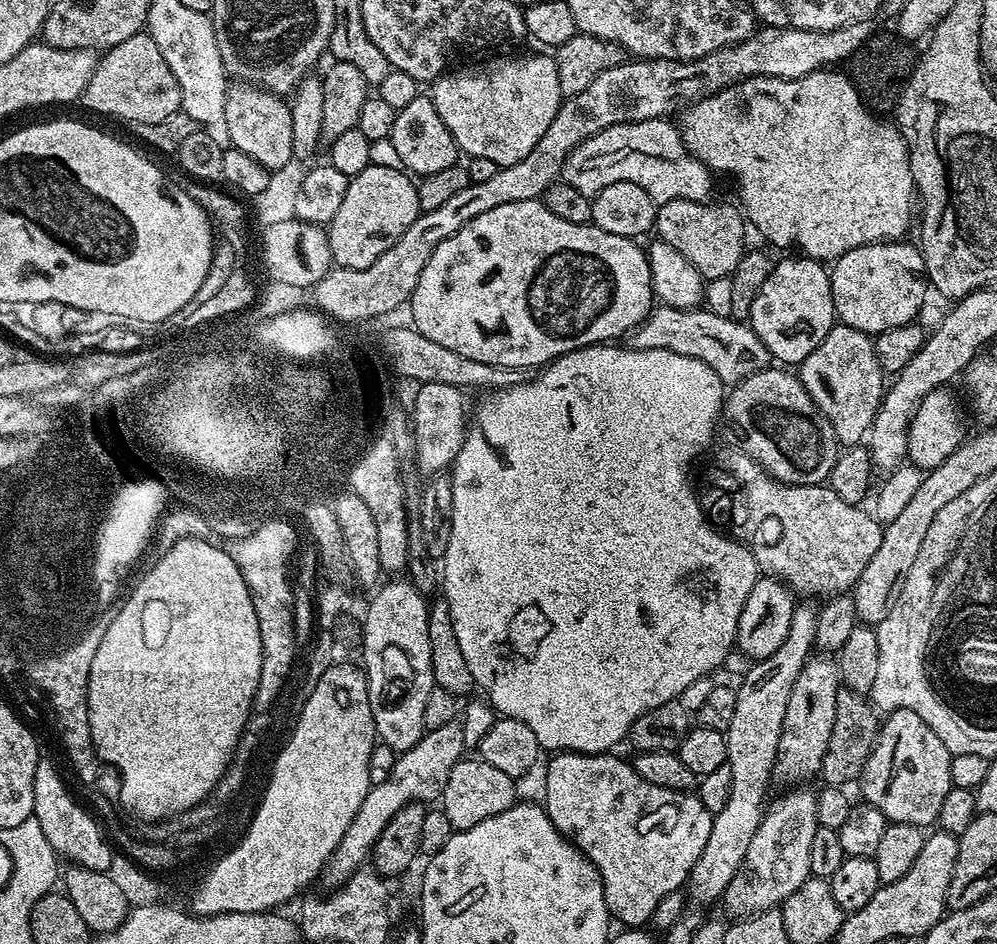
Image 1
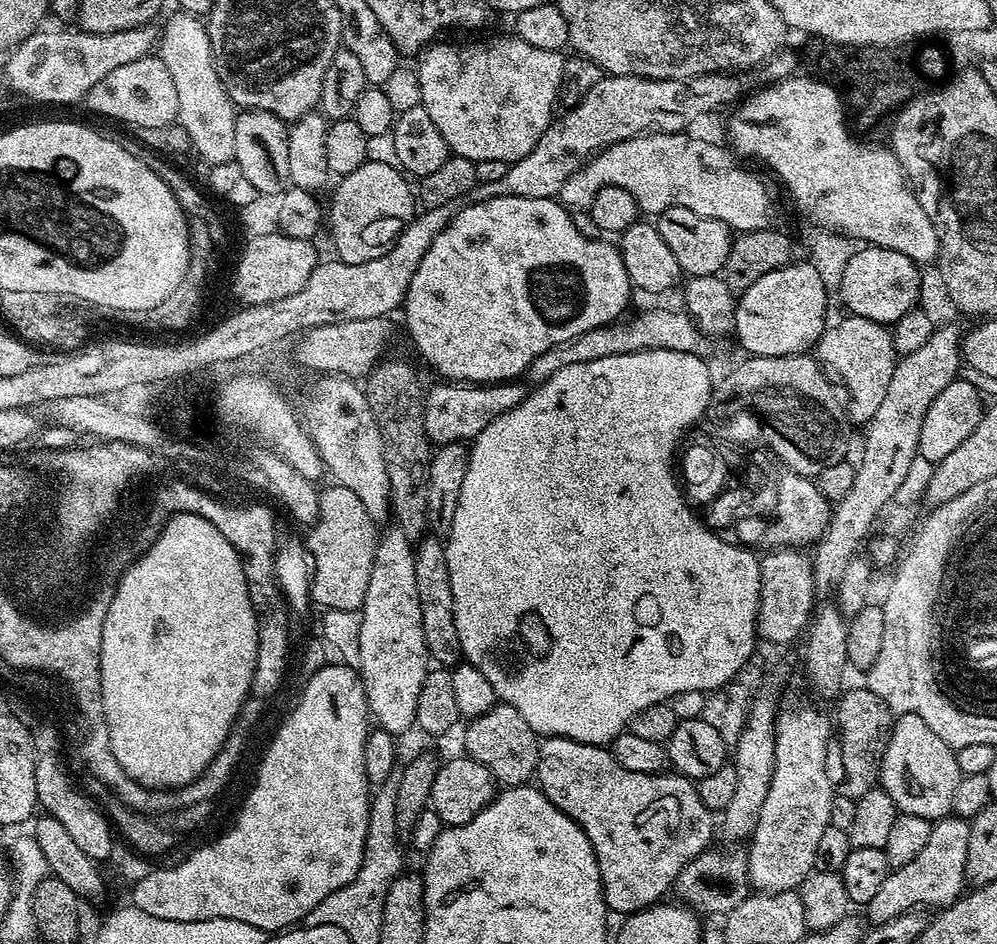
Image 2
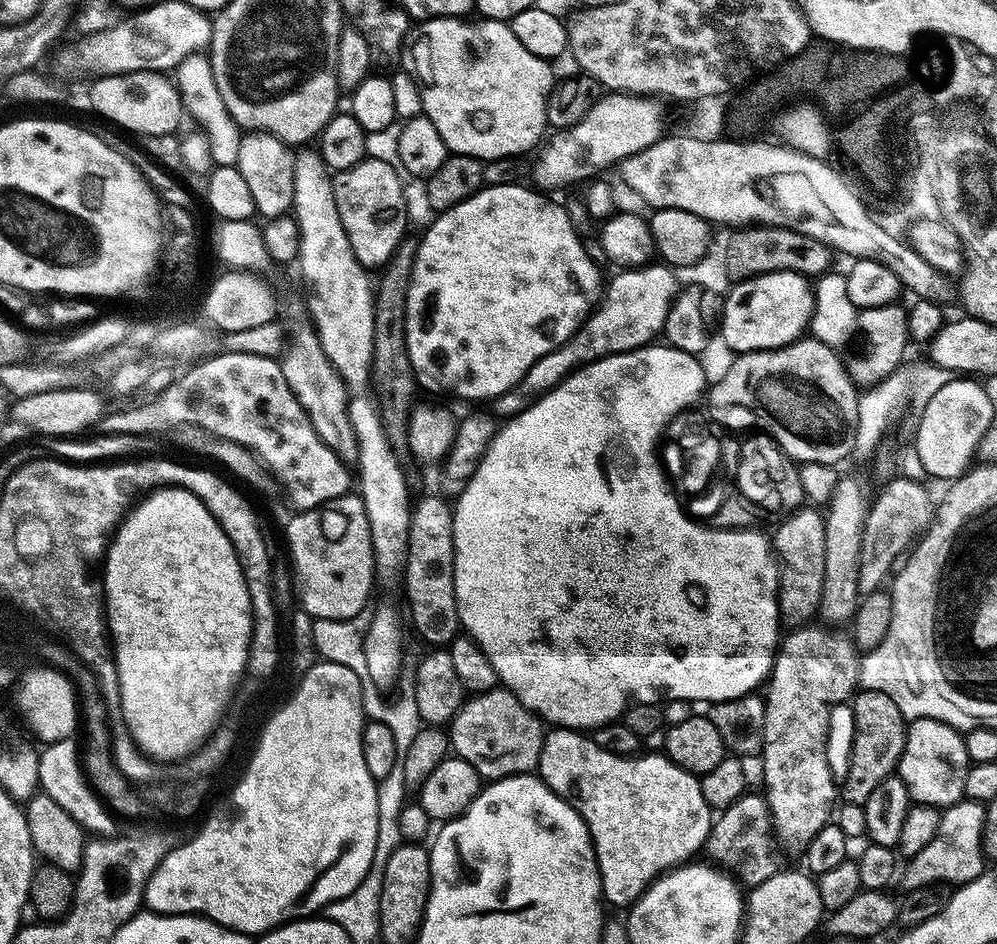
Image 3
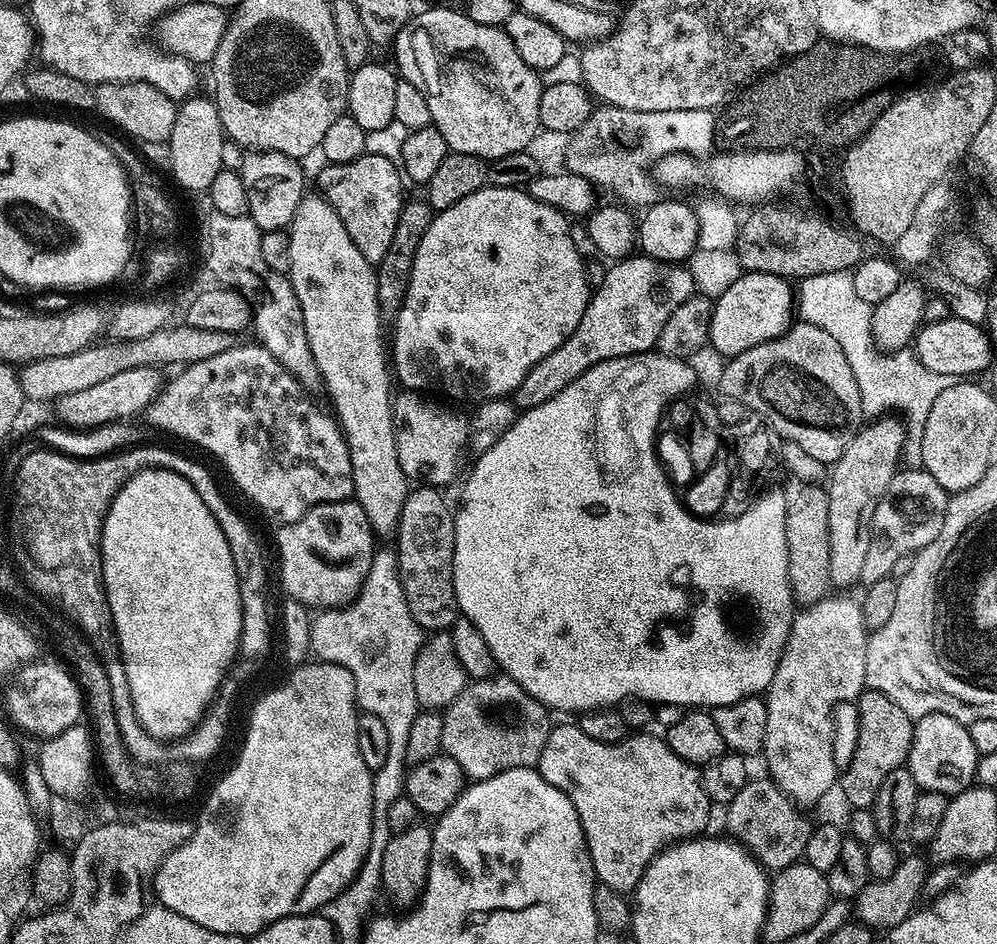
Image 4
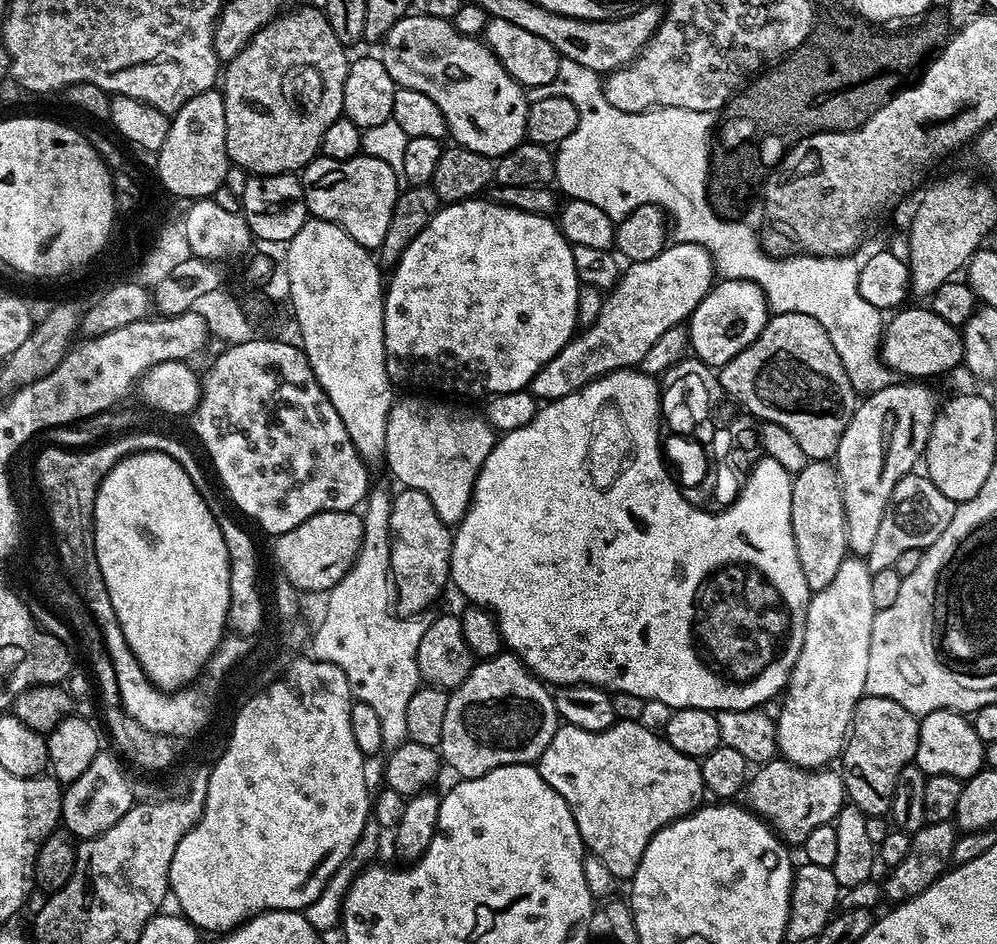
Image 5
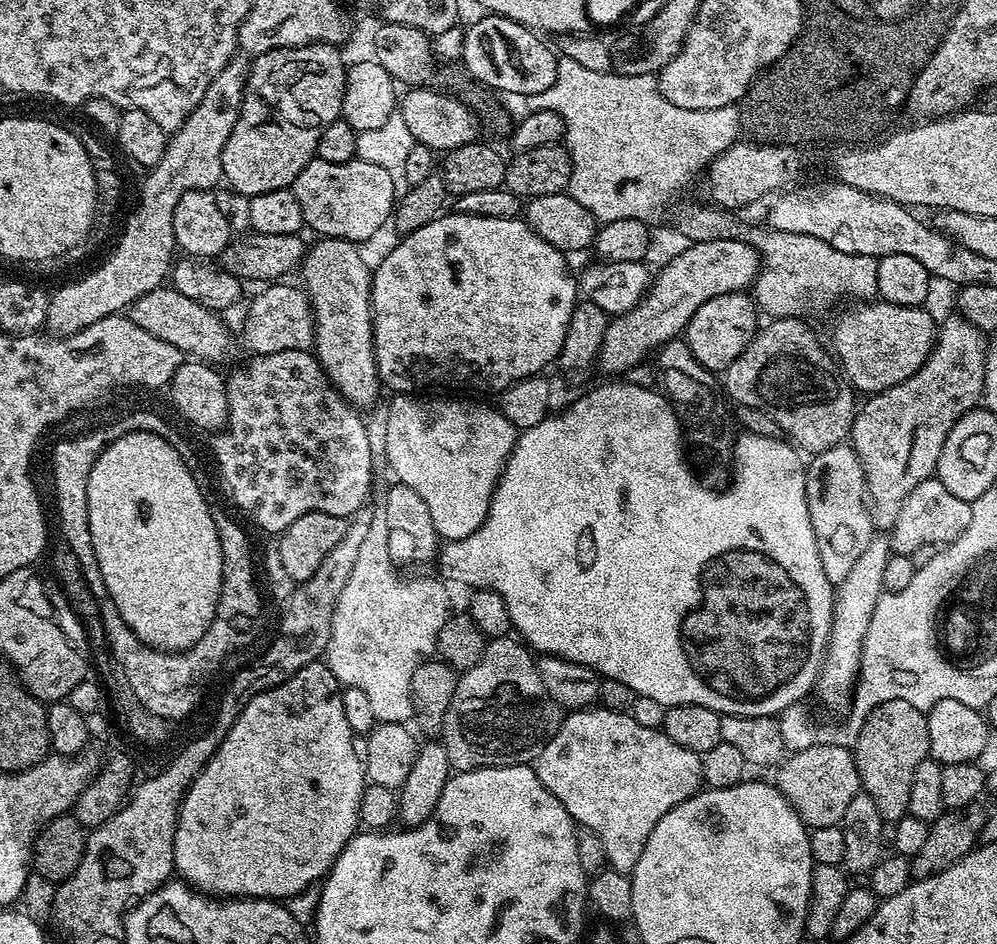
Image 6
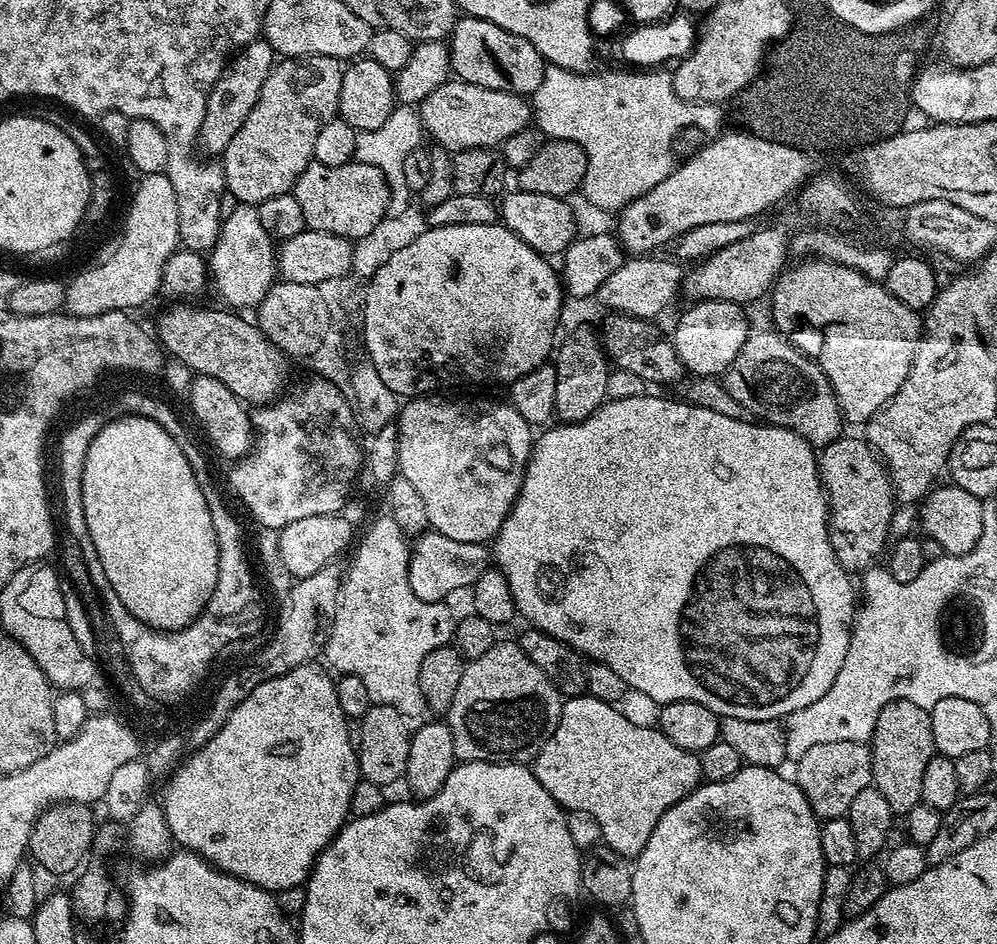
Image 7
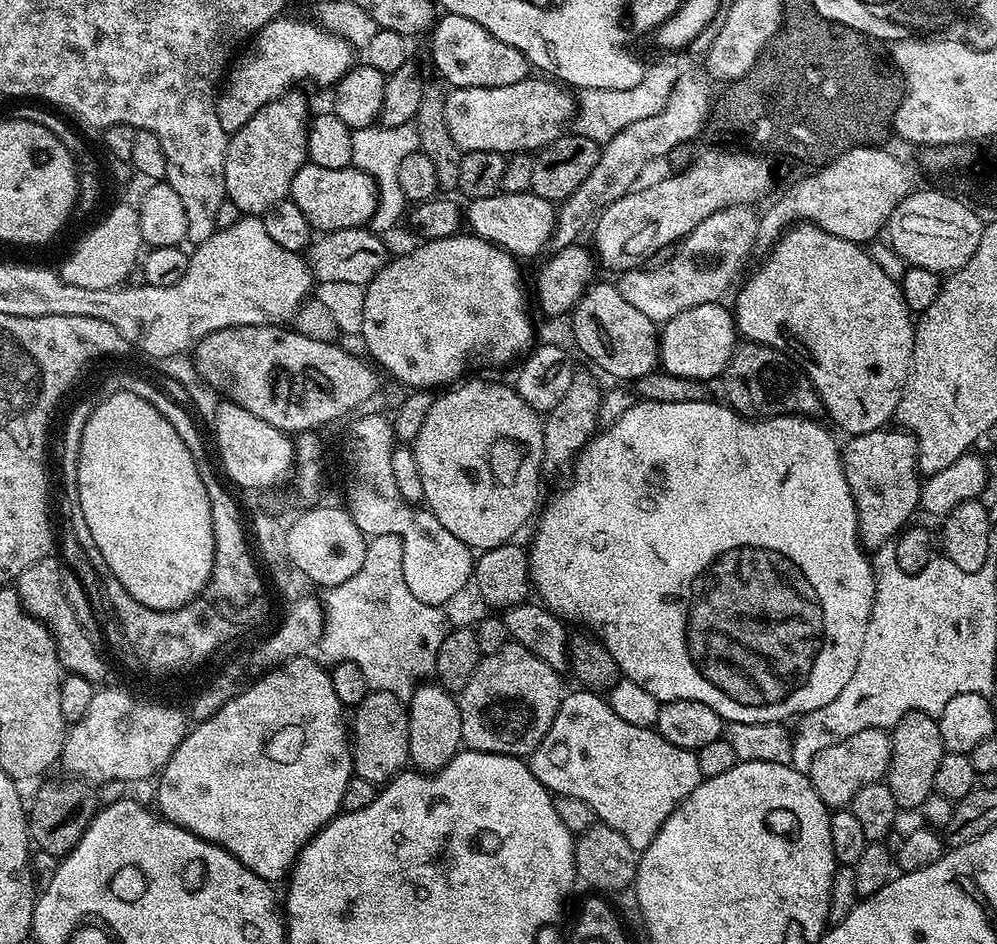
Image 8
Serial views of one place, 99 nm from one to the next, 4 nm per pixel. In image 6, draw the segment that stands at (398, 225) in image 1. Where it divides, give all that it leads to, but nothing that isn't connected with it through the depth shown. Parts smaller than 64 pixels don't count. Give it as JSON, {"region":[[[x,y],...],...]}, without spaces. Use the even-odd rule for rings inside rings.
{"region":[[[314,158],[306,167],[296,175],[294,191],[300,204],[304,207],[305,225],[314,231],[320,232],[321,237],[337,236],[340,240],[351,240],[361,242],[368,240],[384,223],[391,221],[394,209],[398,203],[398,191],[396,184],[392,181],[393,173],[374,162],[364,161],[359,158],[347,160],[346,162],[326,162]]]}

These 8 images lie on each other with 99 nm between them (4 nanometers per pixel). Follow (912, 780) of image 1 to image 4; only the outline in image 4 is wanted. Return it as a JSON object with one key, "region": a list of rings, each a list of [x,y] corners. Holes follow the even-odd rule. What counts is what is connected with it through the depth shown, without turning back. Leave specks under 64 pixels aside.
{"region":[[[926,714],[913,723],[906,767],[921,790],[946,794],[951,798],[973,787],[977,755],[968,725],[950,718],[950,714]]]}

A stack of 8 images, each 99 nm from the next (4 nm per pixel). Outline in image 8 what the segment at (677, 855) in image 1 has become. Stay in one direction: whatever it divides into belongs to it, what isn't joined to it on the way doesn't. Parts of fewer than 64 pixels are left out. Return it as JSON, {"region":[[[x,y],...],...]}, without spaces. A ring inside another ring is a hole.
{"region":[[[587,690],[575,691],[576,692],[569,691],[564,699],[561,700],[558,714],[554,718],[550,730],[546,730],[546,738],[542,738],[542,742],[539,746],[532,751],[530,767],[534,774],[534,778],[538,778],[538,782],[542,782],[544,788],[547,788],[549,792],[557,796],[582,798],[582,802],[586,802],[586,806],[591,806],[593,808],[599,823],[610,826],[614,830],[618,830],[618,834],[622,834],[622,838],[626,838],[626,842],[630,842],[630,846],[637,854],[645,852],[650,846],[650,842],[654,842],[658,830],[662,830],[666,818],[670,818],[670,814],[674,814],[674,810],[679,804],[700,785],[702,777],[698,770],[696,752],[674,746],[674,742],[666,742],[666,738],[662,738],[655,727],[643,728],[642,726],[630,726],[630,722],[622,722],[622,718],[618,718],[618,714],[614,714],[614,710],[608,705],[608,701],[603,695]]]}

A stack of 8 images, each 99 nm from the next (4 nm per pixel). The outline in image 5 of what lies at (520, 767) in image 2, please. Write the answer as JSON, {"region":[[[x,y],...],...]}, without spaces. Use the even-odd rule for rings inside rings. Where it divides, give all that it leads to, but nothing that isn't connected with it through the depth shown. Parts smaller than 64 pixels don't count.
{"region":[[[504,650],[498,656],[491,656],[489,660],[473,663],[466,682],[451,689],[446,718],[442,718],[442,738],[438,751],[443,763],[447,767],[449,764],[457,772],[457,777],[473,780],[492,768],[501,768],[507,764],[535,765],[561,726],[556,698],[549,685],[538,679],[517,656]]]}

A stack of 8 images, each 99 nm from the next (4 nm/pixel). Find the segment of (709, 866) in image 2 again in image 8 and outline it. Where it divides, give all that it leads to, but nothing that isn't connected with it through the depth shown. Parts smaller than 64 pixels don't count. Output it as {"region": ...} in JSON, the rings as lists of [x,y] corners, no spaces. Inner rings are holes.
{"region":[[[867,728],[858,730],[858,734],[850,734],[850,738],[842,738],[842,742],[834,742],[834,746],[826,746],[826,750],[818,750],[806,775],[812,781],[814,790],[818,790],[818,798],[822,798],[829,809],[840,810],[851,805],[854,794],[858,794],[862,786],[887,777],[891,757],[891,735],[882,728]]]}

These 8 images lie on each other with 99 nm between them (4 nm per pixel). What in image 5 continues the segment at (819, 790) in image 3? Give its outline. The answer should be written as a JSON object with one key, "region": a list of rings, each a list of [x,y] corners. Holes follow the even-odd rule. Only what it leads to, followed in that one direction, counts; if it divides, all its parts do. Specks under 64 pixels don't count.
{"region":[[[849,556],[842,562],[842,566],[839,567],[838,574],[834,576],[833,581],[828,583],[824,588],[817,589],[813,593],[811,602],[808,604],[803,648],[799,652],[798,662],[795,663],[795,668],[788,679],[788,685],[781,699],[781,702],[783,702],[780,712],[776,714],[777,751],[783,759],[788,760],[791,764],[798,765],[800,768],[810,768],[813,770],[825,769],[828,765],[831,765],[828,763],[835,757],[837,759],[843,753],[844,746],[847,743],[847,735],[851,729],[853,711],[861,697],[865,695],[866,673],[870,658],[870,634],[873,633],[873,620],[878,611],[874,606],[873,575],[871,568],[863,557]]]}

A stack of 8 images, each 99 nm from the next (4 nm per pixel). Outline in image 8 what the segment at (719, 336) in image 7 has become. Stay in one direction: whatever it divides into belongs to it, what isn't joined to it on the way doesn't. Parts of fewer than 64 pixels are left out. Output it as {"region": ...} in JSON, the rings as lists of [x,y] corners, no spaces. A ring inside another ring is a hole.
{"region":[[[723,303],[690,306],[690,310],[682,310],[682,314],[674,314],[674,318],[663,321],[658,332],[658,364],[663,371],[678,378],[690,378],[707,382],[723,377],[724,369],[732,361],[732,353],[738,347],[738,333],[733,313],[723,308]]]}

